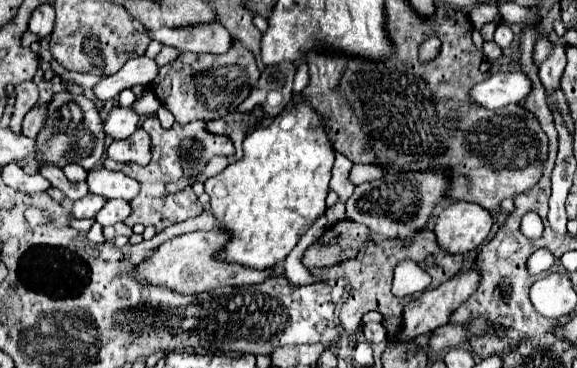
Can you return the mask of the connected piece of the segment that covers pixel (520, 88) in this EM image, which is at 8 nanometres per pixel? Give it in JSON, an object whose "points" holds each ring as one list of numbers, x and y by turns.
{"points":[[521,71,493,73,489,79,477,83,469,91,469,103,483,109,501,109,509,103,519,103,529,95,531,83]]}

